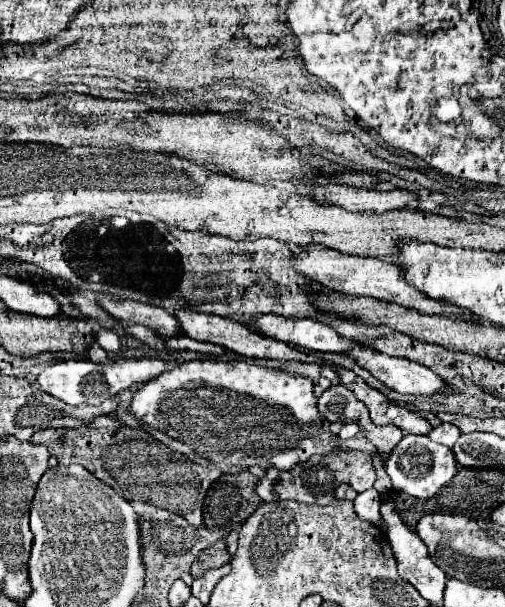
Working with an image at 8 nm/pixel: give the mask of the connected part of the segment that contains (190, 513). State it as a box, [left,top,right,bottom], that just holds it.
[31,417,223,527]

